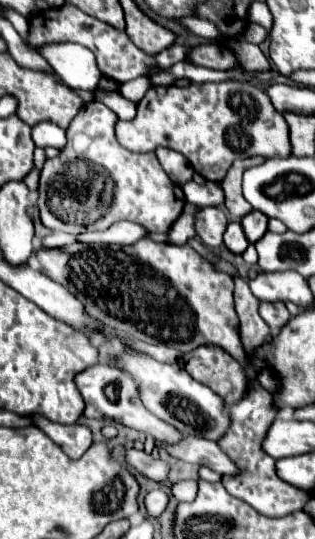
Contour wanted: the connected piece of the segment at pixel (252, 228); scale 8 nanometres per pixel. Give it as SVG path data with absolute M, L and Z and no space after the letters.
M251 211L249 215L245 215L241 219L241 225L243 225L243 231L245 231L245 237L249 243L257 243L265 233L267 233L267 215L259 213L259 211Z

